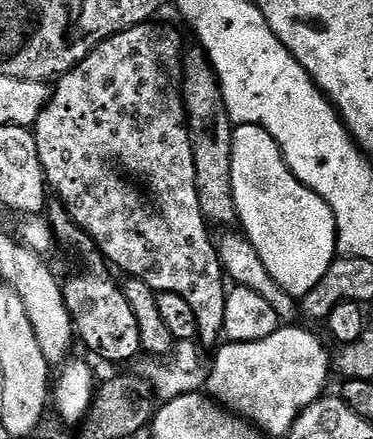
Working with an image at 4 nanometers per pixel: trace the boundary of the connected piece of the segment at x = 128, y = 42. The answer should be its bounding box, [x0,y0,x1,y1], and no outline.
[31,21,227,343]

